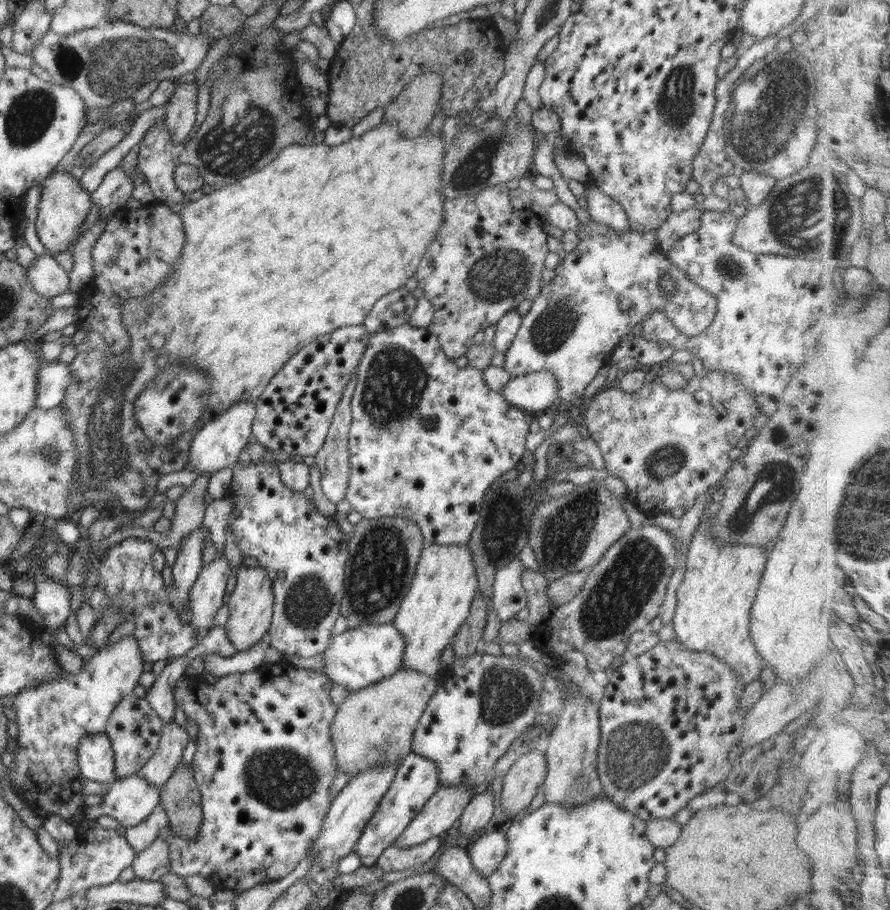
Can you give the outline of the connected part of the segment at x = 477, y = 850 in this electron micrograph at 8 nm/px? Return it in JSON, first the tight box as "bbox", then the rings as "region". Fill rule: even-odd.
{"bbox":[468,828,508,878],"region":[[[503,828],[490,834],[476,837],[468,843],[473,867],[484,878],[489,877],[508,852],[508,840]]]}

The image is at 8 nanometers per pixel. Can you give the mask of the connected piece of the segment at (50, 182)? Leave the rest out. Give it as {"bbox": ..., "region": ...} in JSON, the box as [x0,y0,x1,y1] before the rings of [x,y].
{"bbox":[36,171,93,255],"region":[[[69,171],[50,174],[43,181],[42,196],[38,204],[36,232],[40,242],[48,250],[48,254],[56,255],[62,251],[72,250],[76,239],[83,233],[80,227],[89,214],[93,202],[90,193],[78,182],[79,180],[70,175]]]}

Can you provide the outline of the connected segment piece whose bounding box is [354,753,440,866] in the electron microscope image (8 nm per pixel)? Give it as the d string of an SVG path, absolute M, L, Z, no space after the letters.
M410 753L398 764L390 788L382 797L378 808L364 828L362 837L356 843L354 852L364 865L376 864L383 850L395 844L395 841L404 833L404 830L407 830L408 824L422 810L439 785L438 770L429 759L426 760L422 756Z

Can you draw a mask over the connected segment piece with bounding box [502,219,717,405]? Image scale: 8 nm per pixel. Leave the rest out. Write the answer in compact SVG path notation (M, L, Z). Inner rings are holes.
M593 219L587 224L585 228L582 226L578 227L576 232L578 232L578 239L580 239L580 244L578 248L574 250L571 254L562 255L562 260L556 265L556 276L550 280L550 282L544 283L544 288L540 292L540 296L533 300L533 304L528 313L522 317L521 325L519 331L516 333L512 345L508 348L508 351L504 353L506 355L503 369L509 372L512 377L525 375L532 372L553 372L555 374L557 383L559 384L559 399L566 400L566 402L571 402L577 405L581 396L583 395L586 386L590 384L590 381L598 374L598 370L603 366L611 365L610 355L614 353L614 349L618 347L618 343L629 333L632 328L638 324L638 322L644 323L645 320L652 314L655 310L663 310L664 314L670 319L670 322L685 336L696 336L697 334L704 333L708 326L711 325L713 318L715 317L715 312L717 311L717 300L712 294L708 294L706 290L702 290L700 286L696 286L694 282L690 282L684 274L680 272L677 266L674 266L672 262L669 262L665 257L665 254L660 250L659 244L656 240L655 232L638 232L638 230L630 230L626 233L616 233L612 228L604 226L604 224L598 224ZM662 276L669 276L674 284L674 291L668 298L664 295L662 287L660 287L660 278Z

